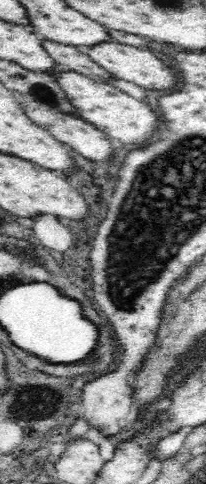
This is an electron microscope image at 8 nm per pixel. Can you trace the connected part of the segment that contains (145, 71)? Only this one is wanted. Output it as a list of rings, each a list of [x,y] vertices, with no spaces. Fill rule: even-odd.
[[[115,41],[106,42],[106,44],[100,44],[100,46],[94,46],[94,48],[85,48],[83,51],[90,55],[102,66],[102,68],[110,71],[110,74],[116,76],[116,78],[122,78],[146,88],[148,90],[176,90],[180,80],[175,67],[166,66],[166,62],[158,58],[147,47],[134,47],[132,45],[118,43]]]

